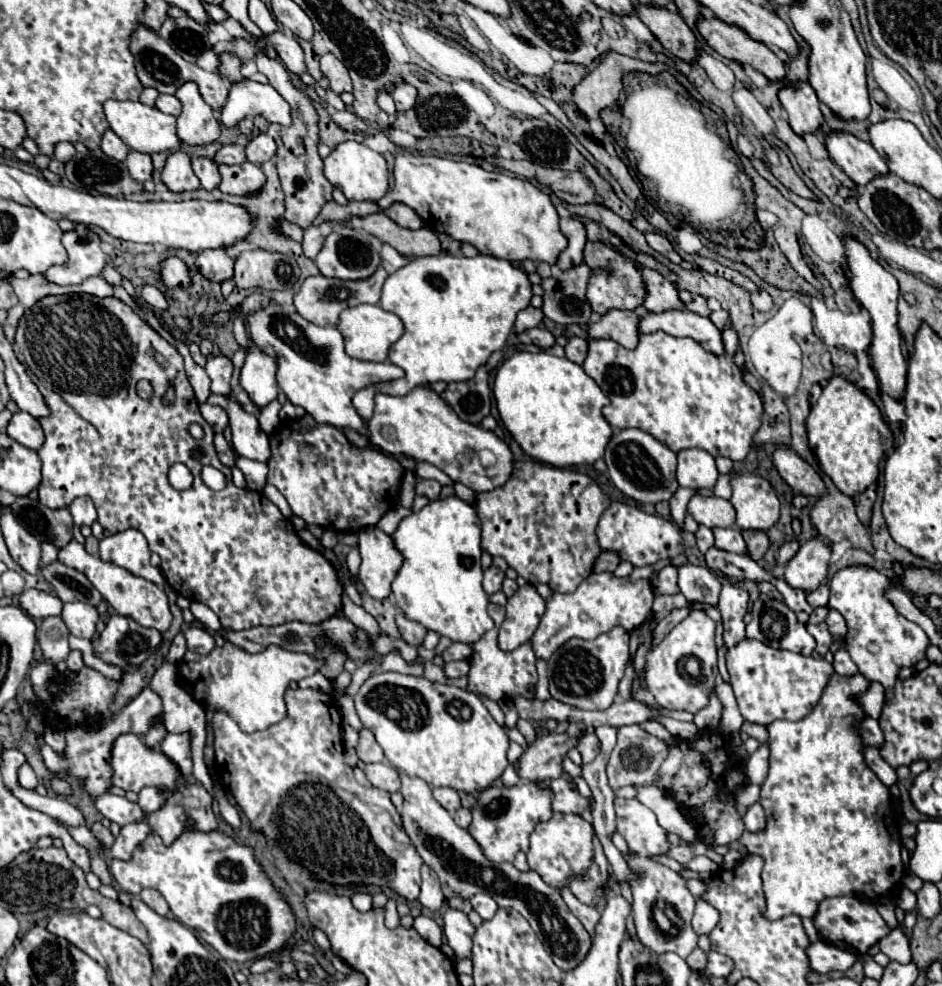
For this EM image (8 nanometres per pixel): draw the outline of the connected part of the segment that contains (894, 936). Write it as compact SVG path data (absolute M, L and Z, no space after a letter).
M898 924L888 936L884 936L880 940L880 950L896 962L910 962L912 960L912 952L910 952L910 940L906 934L904 924Z

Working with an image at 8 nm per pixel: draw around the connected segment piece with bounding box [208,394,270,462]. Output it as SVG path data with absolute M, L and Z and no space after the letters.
M210 394L208 402L218 404L226 410L226 414L230 418L232 446L234 446L236 454L244 456L244 458L250 458L250 460L268 462L270 444L268 444L268 436L260 430L258 418L254 414L248 414L236 400L232 400L228 396Z

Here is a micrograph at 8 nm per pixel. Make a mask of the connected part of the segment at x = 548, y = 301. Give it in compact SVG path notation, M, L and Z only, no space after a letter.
M580 264L546 278L542 282L542 312L556 324L588 324L592 306L586 300L586 288L592 272L596 270L592 270L588 264Z

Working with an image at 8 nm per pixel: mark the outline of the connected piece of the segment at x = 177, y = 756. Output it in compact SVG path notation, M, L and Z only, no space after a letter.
M182 732L182 734L166 734L166 738L160 744L160 750L178 764L180 772L184 778L188 778L192 774L192 756L190 756L190 732Z

